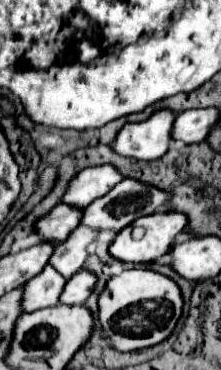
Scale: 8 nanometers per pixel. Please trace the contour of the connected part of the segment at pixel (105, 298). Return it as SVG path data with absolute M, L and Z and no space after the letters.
M142 268L114 274L98 296L98 324L116 352L132 352L162 342L174 330L180 312L182 296L178 286L162 274Z

